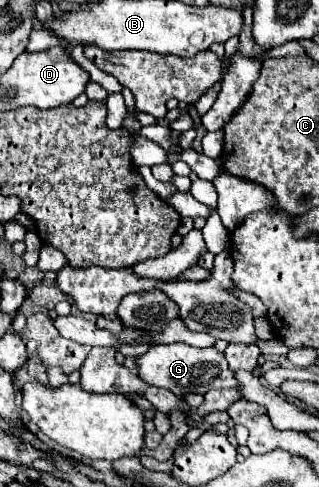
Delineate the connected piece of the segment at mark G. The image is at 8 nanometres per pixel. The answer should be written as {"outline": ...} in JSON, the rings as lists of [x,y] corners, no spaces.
{"outline":[[[183,343],[151,345],[151,349],[145,355],[139,355],[135,359],[135,365],[141,381],[159,389],[167,389],[179,397],[185,397],[187,393],[205,395],[211,389],[223,389],[223,387],[237,389],[237,379],[233,377],[233,371],[229,369],[223,353],[219,353],[215,347],[195,349]]]}

